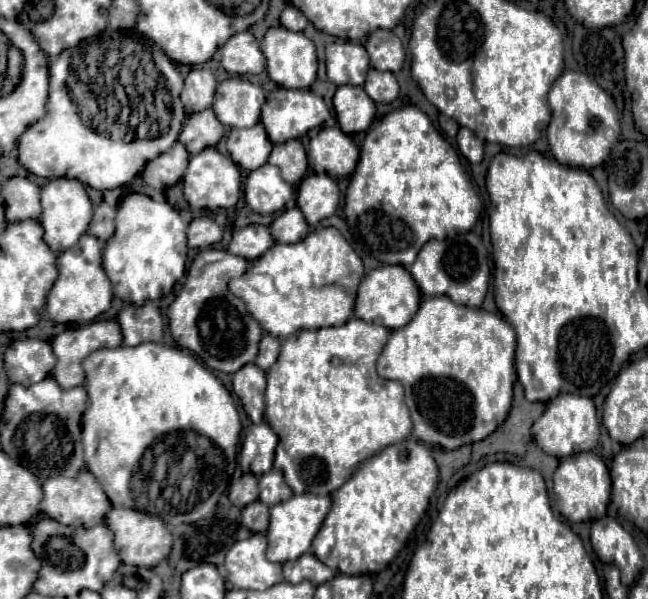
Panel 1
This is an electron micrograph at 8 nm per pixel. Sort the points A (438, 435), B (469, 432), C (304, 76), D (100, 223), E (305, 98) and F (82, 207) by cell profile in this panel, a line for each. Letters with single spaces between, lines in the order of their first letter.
A B
C
D
E
F

